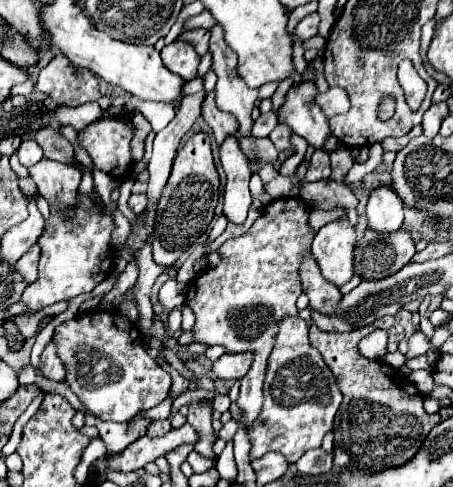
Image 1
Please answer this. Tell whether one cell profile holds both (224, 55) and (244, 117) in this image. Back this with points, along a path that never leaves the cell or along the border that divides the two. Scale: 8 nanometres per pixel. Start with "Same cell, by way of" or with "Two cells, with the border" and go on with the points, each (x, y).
Same cell, by way of (225, 86)

